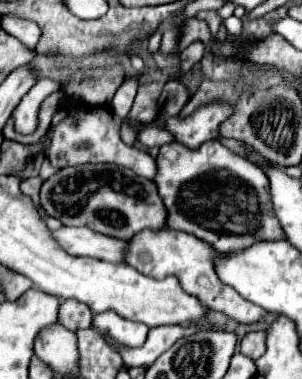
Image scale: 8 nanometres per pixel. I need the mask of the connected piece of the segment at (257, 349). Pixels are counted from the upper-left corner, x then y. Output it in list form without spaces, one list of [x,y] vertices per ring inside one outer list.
[[[260,331],[260,333],[248,333],[240,341],[240,351],[256,361],[264,353],[264,331]]]

